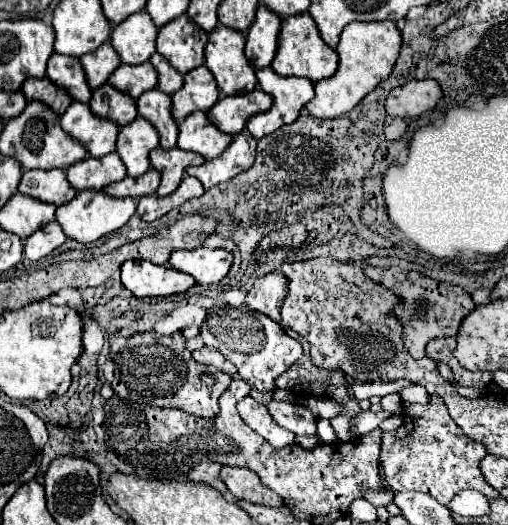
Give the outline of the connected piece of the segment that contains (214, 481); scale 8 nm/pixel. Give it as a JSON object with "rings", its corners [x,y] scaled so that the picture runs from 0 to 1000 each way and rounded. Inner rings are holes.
{"rings":[[[398,878],[390,882],[374,901],[370,901],[370,916],[386,916],[386,920],[402,920],[425,935],[433,935],[437,943],[445,939],[445,924],[433,912],[433,882],[421,878]]]}

